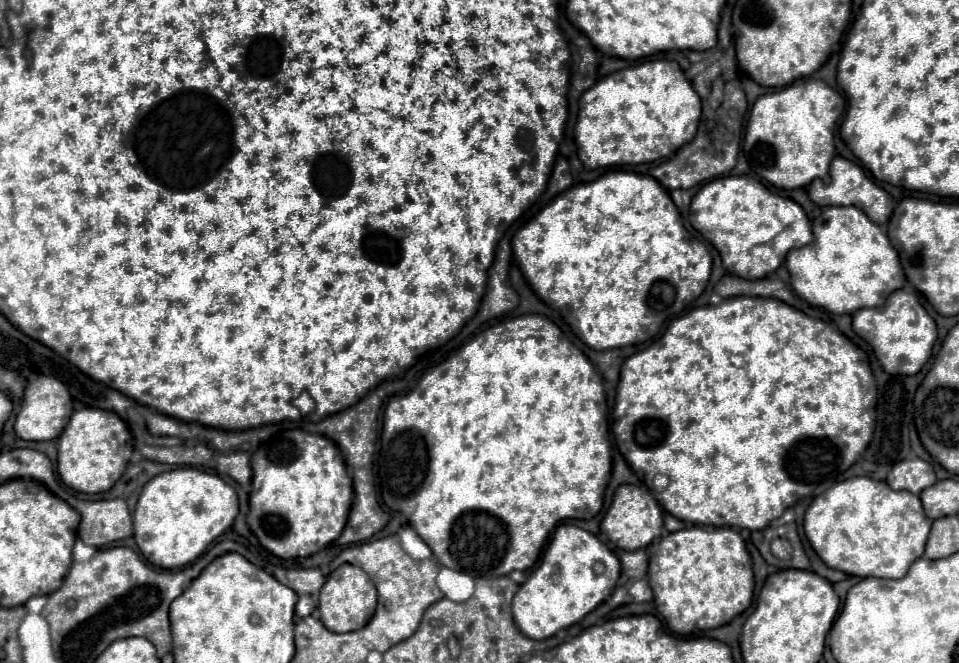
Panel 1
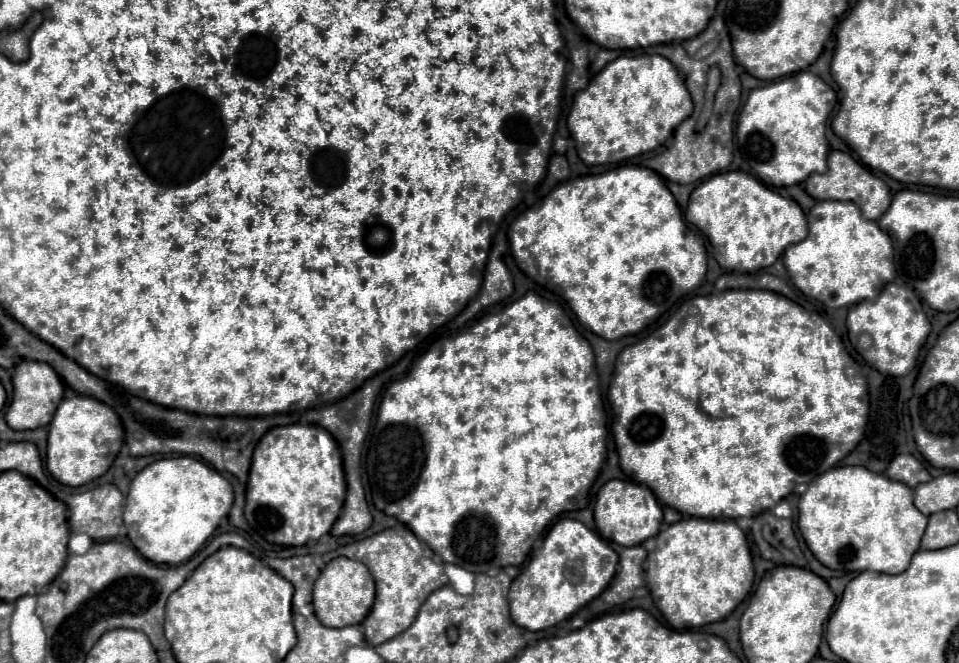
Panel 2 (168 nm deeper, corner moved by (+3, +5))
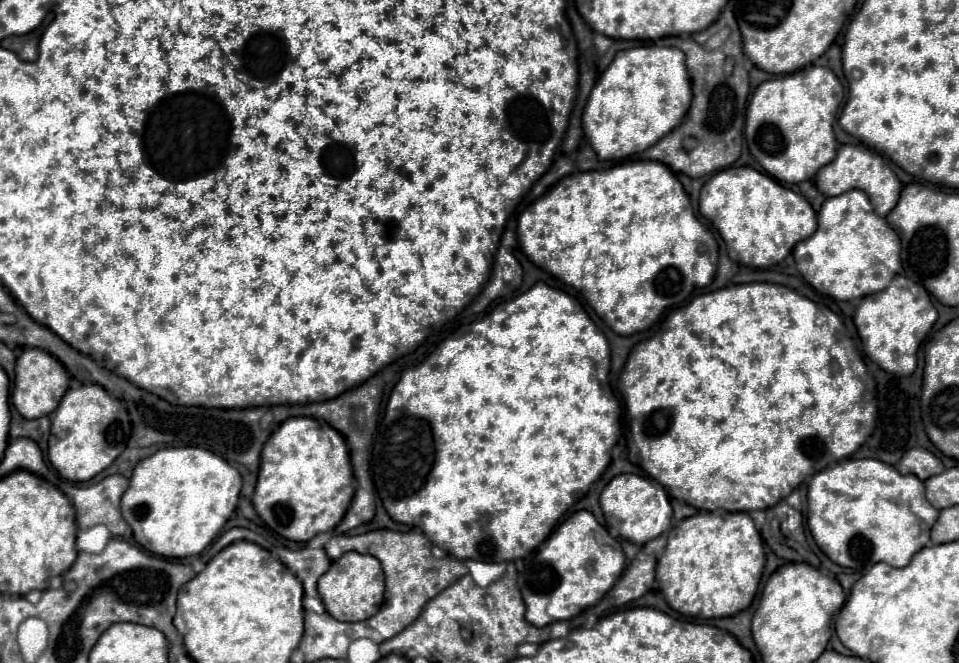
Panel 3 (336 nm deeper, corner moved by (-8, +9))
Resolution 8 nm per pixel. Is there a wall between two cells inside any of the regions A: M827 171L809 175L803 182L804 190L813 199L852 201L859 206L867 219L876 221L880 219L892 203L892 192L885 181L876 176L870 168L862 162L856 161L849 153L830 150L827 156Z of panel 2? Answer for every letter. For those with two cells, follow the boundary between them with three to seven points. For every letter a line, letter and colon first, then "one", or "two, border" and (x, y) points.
A: one

